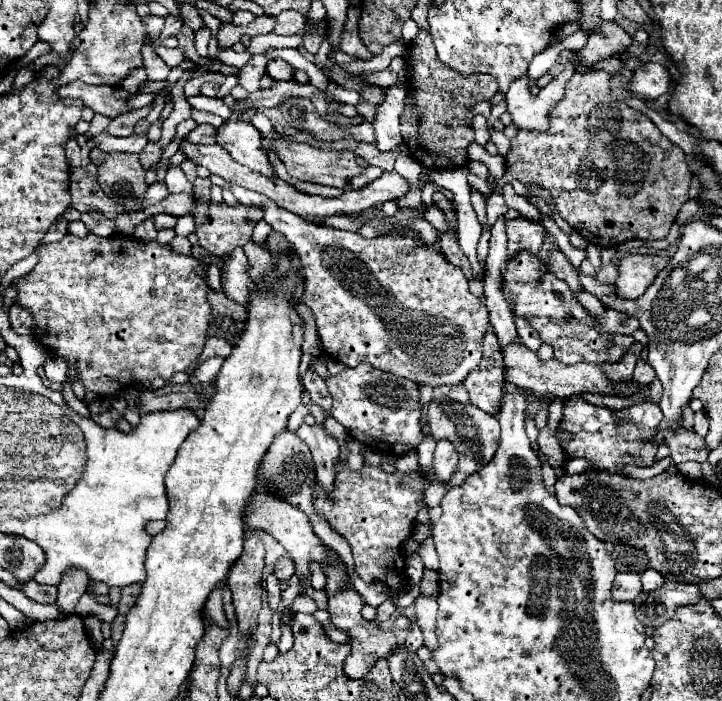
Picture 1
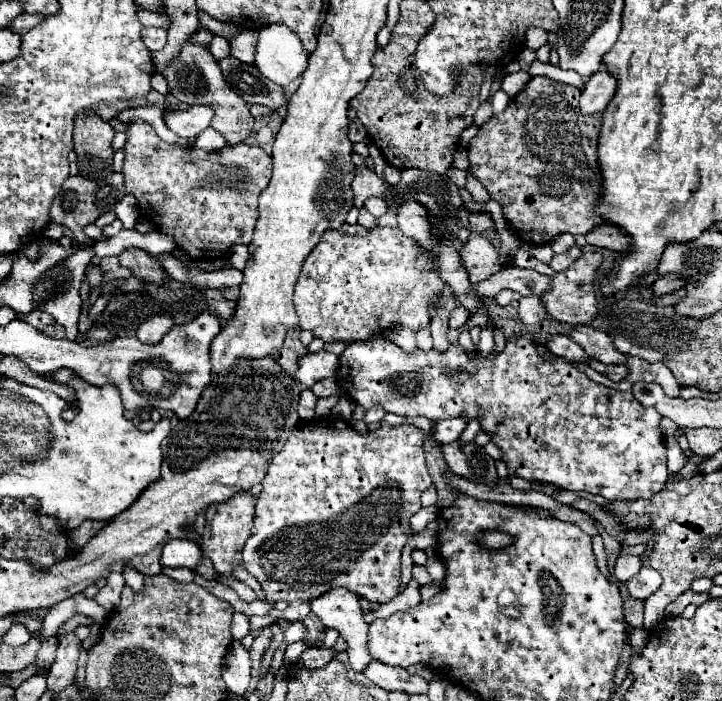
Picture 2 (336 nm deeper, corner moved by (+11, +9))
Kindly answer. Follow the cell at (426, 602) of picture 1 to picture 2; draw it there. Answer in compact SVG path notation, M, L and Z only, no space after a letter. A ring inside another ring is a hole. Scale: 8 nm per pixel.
M335 415L317 417L313 421L301 423L293 431L289 441L281 449L281 453L277 453L269 463L269 471L267 471L267 475L263 479L263 491L257 497L255 523L253 523L249 539L243 545L243 565L259 581L263 593L267 595L267 599L271 603L275 603L275 601L291 603L291 601L301 601L301 599L311 601L311 599L317 599L317 595L323 595L325 591L329 591L333 587L345 587L345 589L353 591L355 595L365 597L367 601L387 603L389 599L393 599L399 593L399 585L401 585L401 549L407 543L409 535L411 535L409 519L411 519L411 515L415 515L421 509L421 493L431 485L433 485L433 481L431 481L429 471L425 467L423 431L413 427L413 425L395 425L395 427L391 427L391 425L381 421L381 427L377 431L361 435L345 419L335 417Z

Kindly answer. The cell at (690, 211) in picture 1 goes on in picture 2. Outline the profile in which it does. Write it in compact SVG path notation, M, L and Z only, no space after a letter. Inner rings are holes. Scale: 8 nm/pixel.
M603 223L603 225L597 225L595 229L591 229L585 235L585 241L589 245L605 247L605 249L611 249L611 251L627 251L627 247L629 247L627 235L619 227L609 225L609 223Z

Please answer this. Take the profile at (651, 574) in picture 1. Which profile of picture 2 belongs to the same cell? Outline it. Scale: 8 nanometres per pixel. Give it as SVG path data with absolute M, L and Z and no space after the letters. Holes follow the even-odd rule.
M643 565L641 571L627 581L627 589L633 599L647 599L659 587L661 587L661 575L651 565Z

